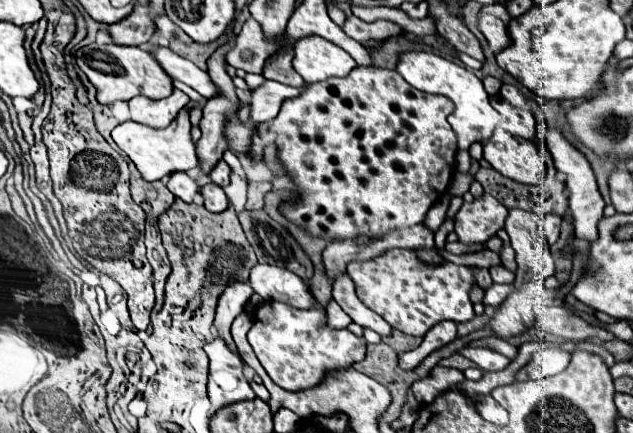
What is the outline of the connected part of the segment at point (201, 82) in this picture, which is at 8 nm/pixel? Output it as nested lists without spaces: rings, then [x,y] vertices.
[[[158,48],[154,52],[154,58],[160,60],[162,68],[176,80],[188,84],[190,88],[194,88],[198,94],[202,94],[206,100],[210,100],[212,96],[218,96],[218,88],[212,84],[212,80],[208,78],[208,72],[200,70],[196,64],[192,64],[190,60],[174,54],[170,48]]]

